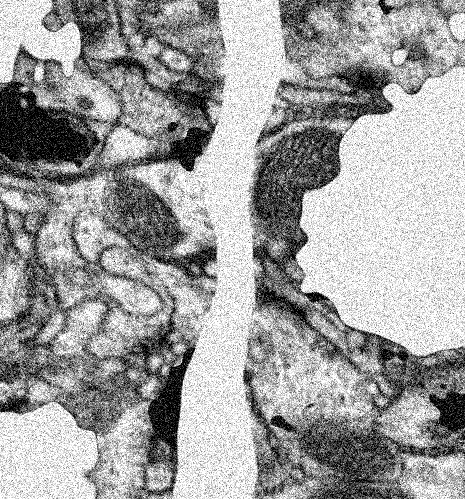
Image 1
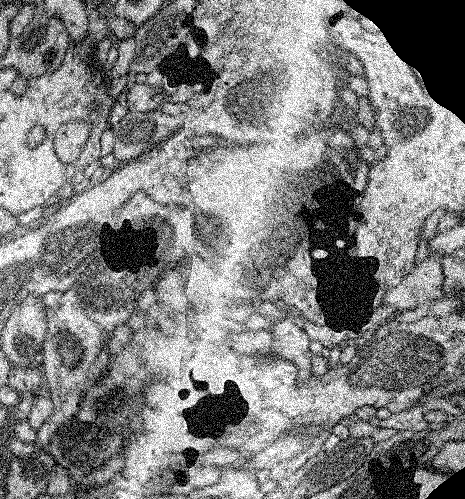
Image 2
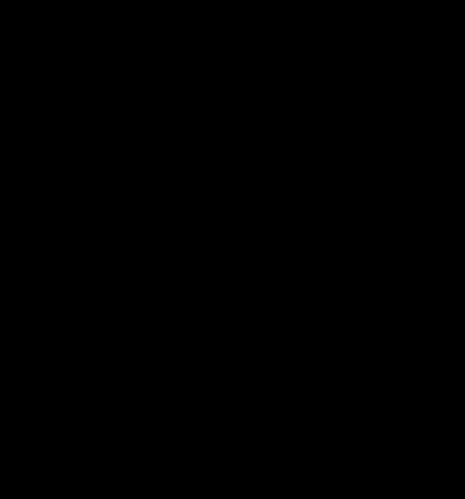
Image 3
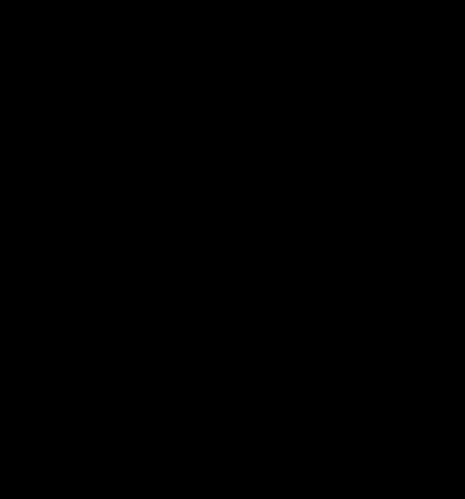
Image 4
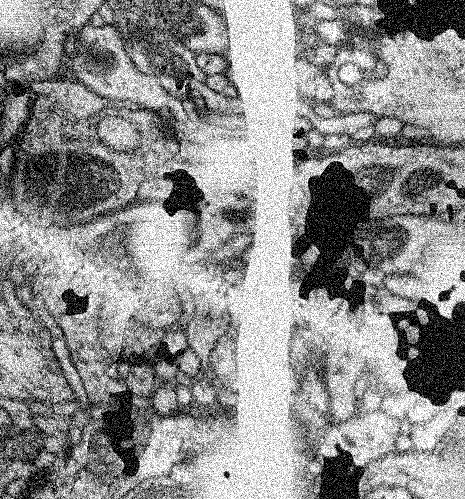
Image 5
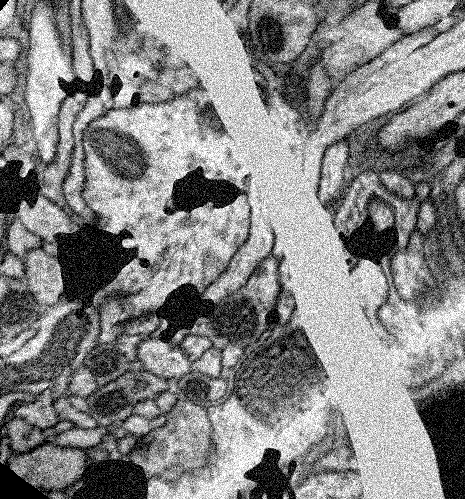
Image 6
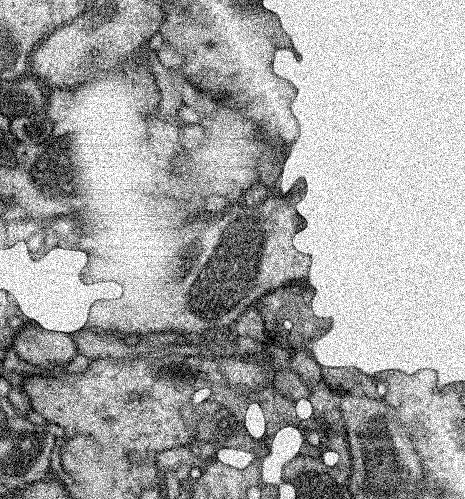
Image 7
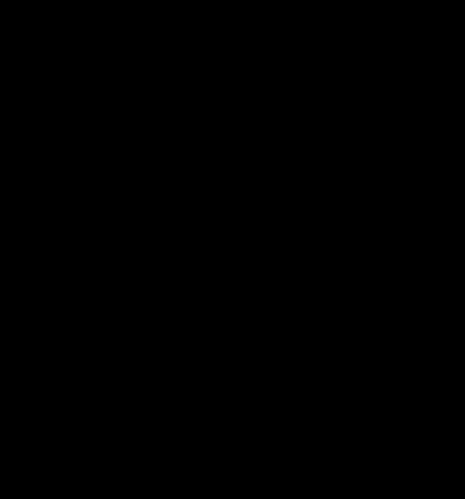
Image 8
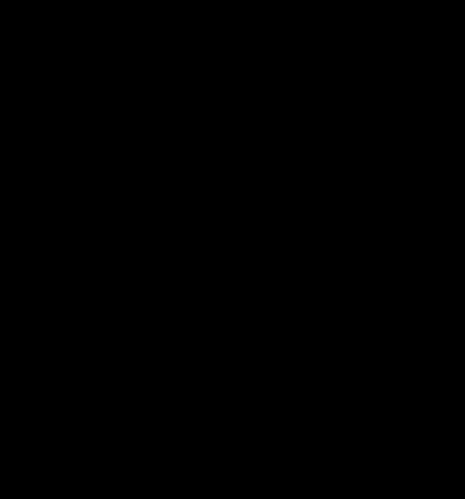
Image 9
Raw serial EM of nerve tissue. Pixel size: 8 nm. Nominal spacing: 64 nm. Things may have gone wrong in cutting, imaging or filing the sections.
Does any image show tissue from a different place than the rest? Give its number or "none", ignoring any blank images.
6

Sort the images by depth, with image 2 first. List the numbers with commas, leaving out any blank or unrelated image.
2, 5, 1, 7

